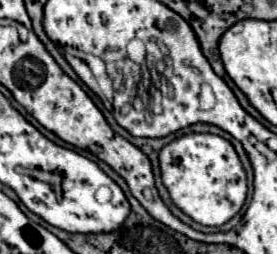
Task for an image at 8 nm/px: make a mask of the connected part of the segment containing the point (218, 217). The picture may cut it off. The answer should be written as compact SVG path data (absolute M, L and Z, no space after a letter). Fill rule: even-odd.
M187 134L175 138L159 154L161 178L179 210L203 226L221 226L245 204L247 176L235 148L221 136Z

